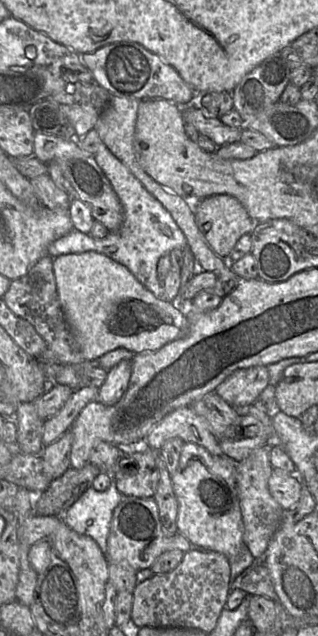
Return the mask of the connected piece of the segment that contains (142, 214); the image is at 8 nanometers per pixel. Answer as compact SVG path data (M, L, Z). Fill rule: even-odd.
M104 143L101 144L94 158L120 200L123 208L122 225L117 231L109 232L104 239L95 239L90 234L73 229L50 244L47 254L55 258L60 255L88 251L102 253L128 268L135 278L156 298L165 300L163 284L157 276L157 264L162 256L170 254L172 250L187 248L186 237L165 207L145 189Z

